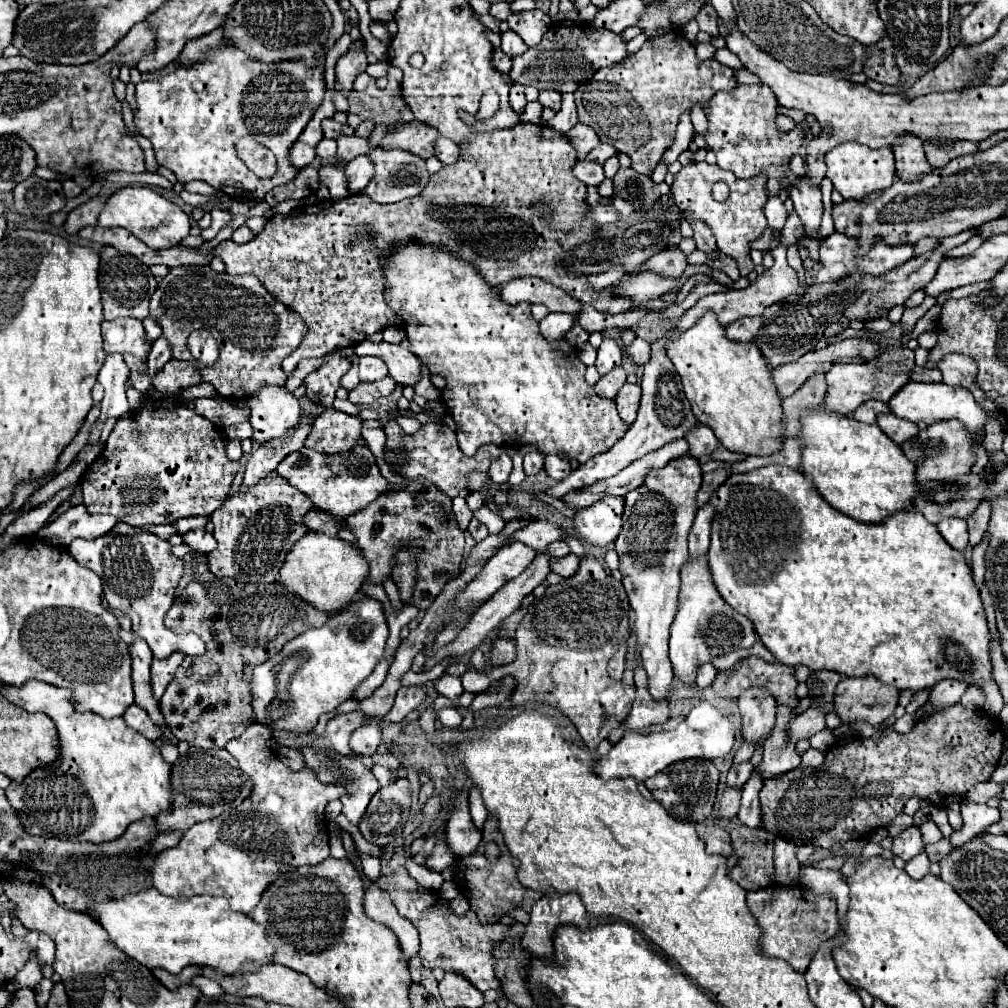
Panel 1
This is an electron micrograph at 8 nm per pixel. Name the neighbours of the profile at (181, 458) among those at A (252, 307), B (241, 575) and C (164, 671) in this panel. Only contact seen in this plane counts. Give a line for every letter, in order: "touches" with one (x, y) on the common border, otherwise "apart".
A: touches (183, 360)
B: touches (219, 507)
C: apart

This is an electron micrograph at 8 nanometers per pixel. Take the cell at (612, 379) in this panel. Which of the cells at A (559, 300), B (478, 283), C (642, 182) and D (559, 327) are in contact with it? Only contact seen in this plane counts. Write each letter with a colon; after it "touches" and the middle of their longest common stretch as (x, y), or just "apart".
A: apart
B: touches (600, 395)
C: apart
D: apart

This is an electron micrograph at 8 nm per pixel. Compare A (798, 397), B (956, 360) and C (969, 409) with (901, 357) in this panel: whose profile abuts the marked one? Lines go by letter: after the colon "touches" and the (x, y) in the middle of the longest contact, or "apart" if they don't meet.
A: touches (826, 388)
B: apart
C: touches (898, 389)

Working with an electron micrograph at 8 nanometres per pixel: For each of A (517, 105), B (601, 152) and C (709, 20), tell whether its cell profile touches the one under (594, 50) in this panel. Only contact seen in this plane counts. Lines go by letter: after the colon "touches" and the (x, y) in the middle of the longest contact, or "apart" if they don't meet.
A: touches (518, 83)
B: apart
C: apart

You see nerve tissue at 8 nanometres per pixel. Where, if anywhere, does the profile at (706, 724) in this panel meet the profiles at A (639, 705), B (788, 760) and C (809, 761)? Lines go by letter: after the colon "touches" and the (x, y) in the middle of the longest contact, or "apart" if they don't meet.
A: touches (626, 731)
B: apart
C: apart

